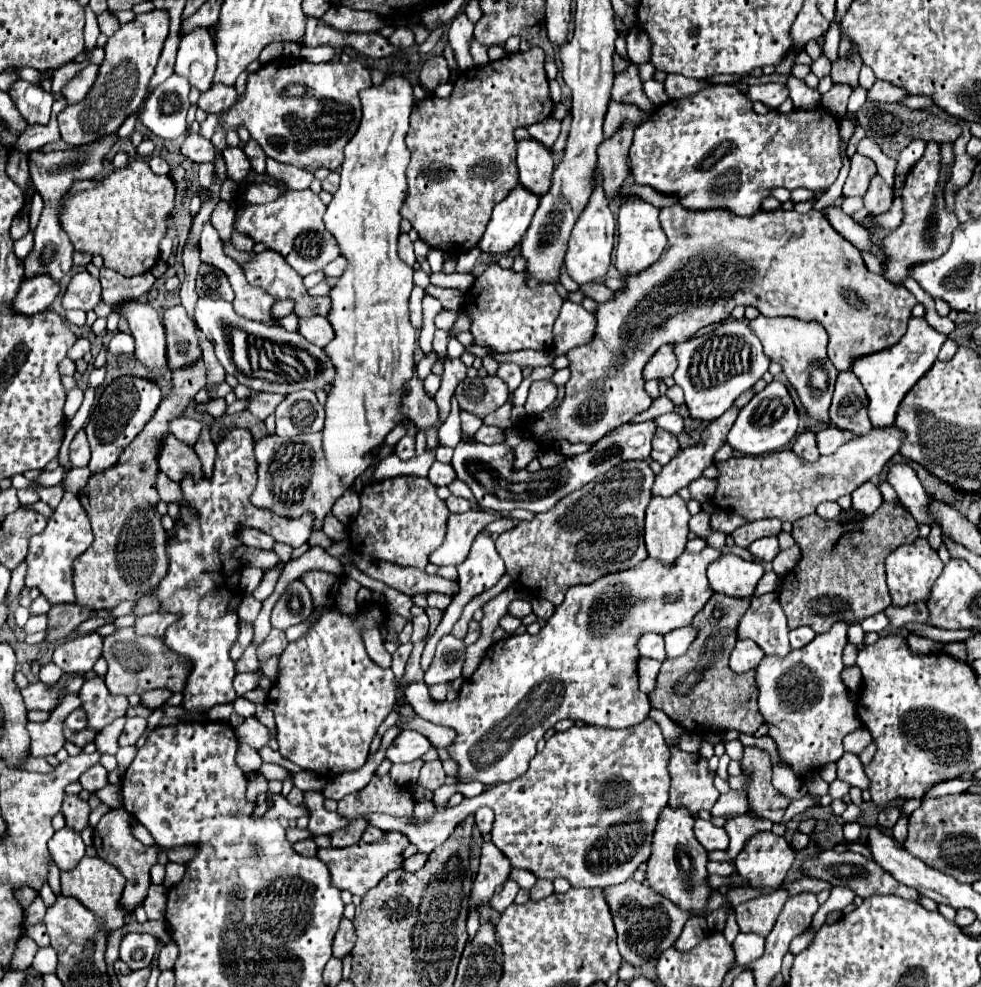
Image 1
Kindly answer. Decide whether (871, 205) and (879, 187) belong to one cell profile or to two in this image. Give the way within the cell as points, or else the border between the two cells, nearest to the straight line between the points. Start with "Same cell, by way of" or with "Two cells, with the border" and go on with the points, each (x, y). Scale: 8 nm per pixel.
Same cell, by way of (875, 196)

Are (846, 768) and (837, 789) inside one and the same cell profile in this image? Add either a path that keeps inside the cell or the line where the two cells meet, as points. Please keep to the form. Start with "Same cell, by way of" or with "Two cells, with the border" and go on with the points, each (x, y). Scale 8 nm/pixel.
Two cells, with the border (836, 778), (840, 779), (841, 781), (845, 781), (845, 783), (849, 783), (849, 785), (852, 786)

